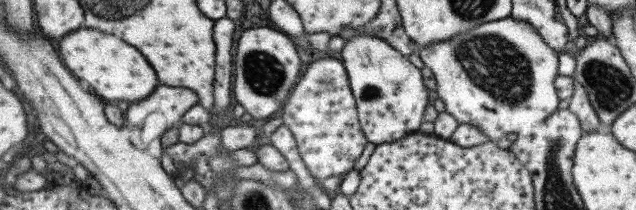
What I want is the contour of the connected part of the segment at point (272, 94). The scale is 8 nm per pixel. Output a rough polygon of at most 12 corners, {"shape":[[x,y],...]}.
{"shape":[[280,31],[237,41],[233,94],[251,118],[284,106],[300,60]]}

